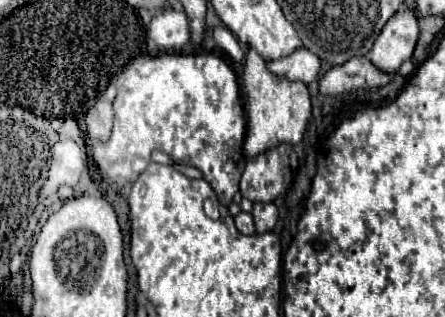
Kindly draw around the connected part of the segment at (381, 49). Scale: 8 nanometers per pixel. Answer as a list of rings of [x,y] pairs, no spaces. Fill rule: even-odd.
[[[404,8],[386,22],[384,30],[374,40],[370,60],[374,60],[384,72],[396,72],[404,60],[412,58],[416,42],[418,16],[414,8]]]

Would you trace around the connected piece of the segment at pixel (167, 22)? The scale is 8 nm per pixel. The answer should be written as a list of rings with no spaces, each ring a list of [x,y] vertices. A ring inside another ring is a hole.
[[[160,10],[150,22],[150,40],[162,50],[178,50],[190,42],[188,16],[178,10]]]

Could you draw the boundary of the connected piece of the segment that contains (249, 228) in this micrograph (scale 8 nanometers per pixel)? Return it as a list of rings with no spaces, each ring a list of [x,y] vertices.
[[[240,212],[238,216],[236,216],[236,228],[238,228],[238,232],[242,232],[242,234],[254,234],[254,222],[252,222],[252,214],[248,214],[248,212]]]

